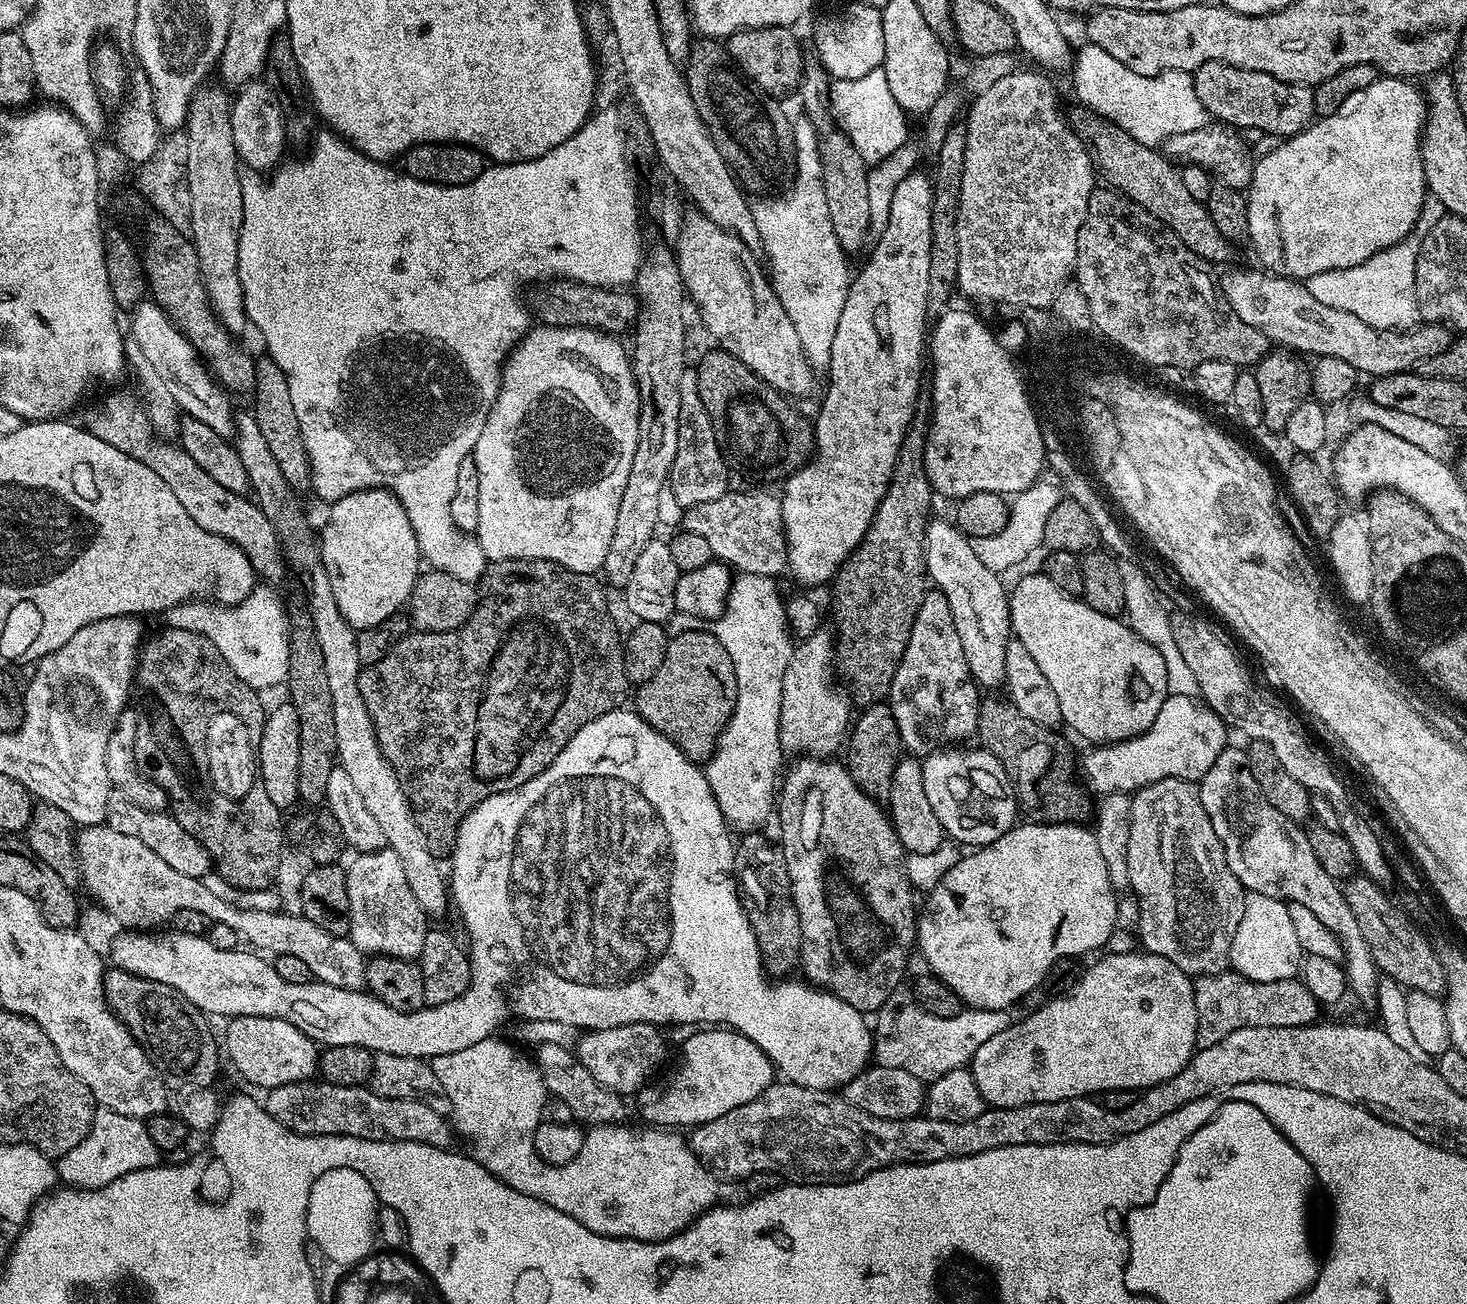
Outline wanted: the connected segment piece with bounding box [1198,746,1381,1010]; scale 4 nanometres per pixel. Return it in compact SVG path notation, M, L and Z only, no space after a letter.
M1227 746L1224 748L1218 754L1210 770L1206 771L1206 776L1199 780L1198 787L1202 806L1224 847L1227 866L1230 867L1230 872L1238 878L1245 891L1284 899L1310 910L1318 918L1318 922L1322 922L1322 926L1326 926L1340 938L1340 945L1344 947L1342 967L1348 978L1351 995L1356 995L1371 1010L1375 1009L1377 1007L1377 988L1381 977L1378 975L1374 958L1370 954L1370 946L1366 946L1366 938L1362 938L1362 930L1358 930L1358 921L1346 903L1344 891L1341 885L1330 878L1330 874L1319 865L1318 858L1310 848L1305 829L1297 821L1286 818L1282 810L1274 810L1274 806L1266 802L1266 794L1262 794L1258 782L1254 782L1254 774L1250 774L1247 751L1243 747Z

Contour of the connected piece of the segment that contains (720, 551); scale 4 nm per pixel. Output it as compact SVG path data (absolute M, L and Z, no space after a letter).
M729 490L724 496L714 498L713 501L702 502L700 505L689 507L687 511L683 513L682 528L683 531L689 532L690 534L702 534L702 538L706 538L707 544L710 545L713 557L715 557L717 561L727 564L729 568L735 570L737 573L762 574L763 576L776 578L779 577L778 574L780 571L783 573L788 567L788 543L784 537L784 523L782 522L780 502L775 495L771 496L768 492L735 492L735 490Z

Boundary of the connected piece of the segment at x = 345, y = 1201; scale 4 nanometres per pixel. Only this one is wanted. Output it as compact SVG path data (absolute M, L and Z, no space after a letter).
M331 1168L316 1178L310 1190L310 1202L306 1214L308 1240L317 1244L325 1261L334 1263L340 1270L355 1266L360 1260L360 1176L356 1168Z

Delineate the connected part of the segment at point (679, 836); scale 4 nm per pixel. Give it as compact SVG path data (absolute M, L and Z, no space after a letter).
M617 710L602 714L602 718L594 718L594 722L586 722L570 738L570 742L550 762L550 766L542 774L530 778L521 788L509 792L499 792L486 798L477 808L472 808L466 814L458 830L456 845L450 857L450 900L460 911L464 919L464 928L468 931L470 947L470 963L472 965L472 981L468 989L454 1002L442 1002L442 1006L425 1006L416 1012L403 1012L386 1006L377 996L367 990L339 988L324 983L295 984L278 978L278 970L263 955L252 950L235 952L232 946L213 944L207 936L182 934L171 930L123 930L113 940L110 960L113 965L126 970L135 976L150 978L154 982L162 982L162 986L170 986L189 1000L195 1008L209 1017L224 1016L265 1016L266 1018L282 1018L290 1022L290 1026L298 1026L302 1034L315 1040L317 1045L333 1048L334 1046L362 1046L373 1054L402 1054L403 1056L418 1056L431 1058L442 1054L454 1054L454 1050L466 1050L466 1046L474 1046L474 1042L482 1042L493 1035L492 1032L508 1016L508 1008L521 1021L545 1020L546 1022L562 1022L574 1030L602 1030L627 1024L692 1024L688 1026L723 1026L742 1033L750 1038L772 1060L785 1081L798 1086L806 1086L814 1090L843 1089L857 1074L869 1067L874 1056L874 1032L866 1021L865 1013L854 1010L842 998L833 992L826 992L803 979L780 978L773 982L769 973L764 971L760 959L758 942L754 938L754 930L750 926L748 916L744 913L744 905L738 891L738 881L734 875L734 840L731 840L728 823L724 820L722 810L710 790L708 780L704 777L704 768L697 761L690 759L670 738L658 734L635 711Z

